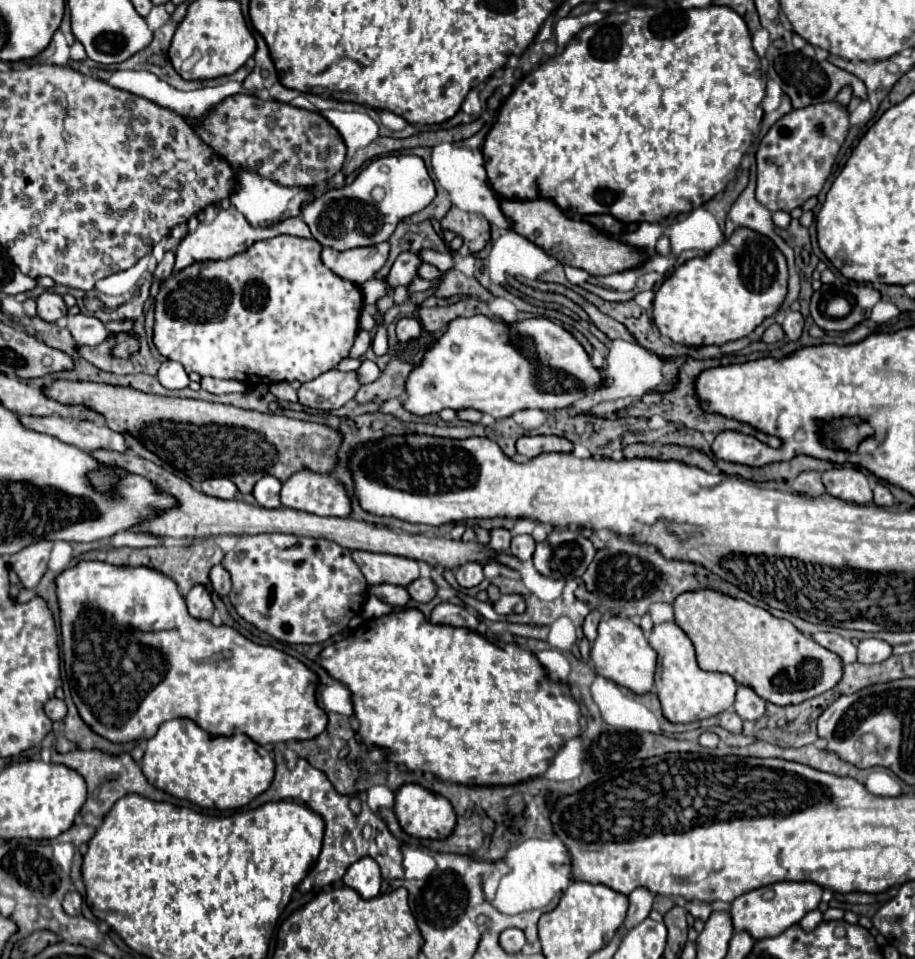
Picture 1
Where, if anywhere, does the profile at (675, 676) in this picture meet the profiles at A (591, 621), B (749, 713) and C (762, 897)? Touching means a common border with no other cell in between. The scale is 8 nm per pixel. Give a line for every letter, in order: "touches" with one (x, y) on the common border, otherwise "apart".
A: apart
B: touches (735, 695)
C: apart

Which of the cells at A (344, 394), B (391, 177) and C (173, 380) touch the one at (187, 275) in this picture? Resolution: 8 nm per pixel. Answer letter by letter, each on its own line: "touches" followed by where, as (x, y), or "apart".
A: touches (318, 375)
B: touches (318, 242)
C: touches (180, 363)

